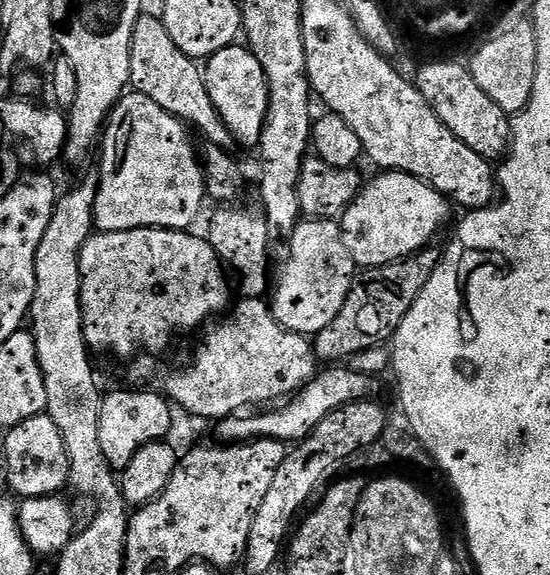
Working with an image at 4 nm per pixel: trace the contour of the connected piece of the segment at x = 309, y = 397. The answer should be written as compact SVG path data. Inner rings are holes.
M351 367L326 369L329 369L326 373L325 370L318 372L313 380L276 407L269 407L264 411L254 412L252 415L222 417L215 425L218 435L221 436L218 438L225 443L244 443L258 439L282 443L303 441L314 433L319 423L323 423L323 419L327 419L327 415L331 415L336 409L342 409L344 405L366 400L377 389L376 383L373 382L376 380L370 374L356 373Z

